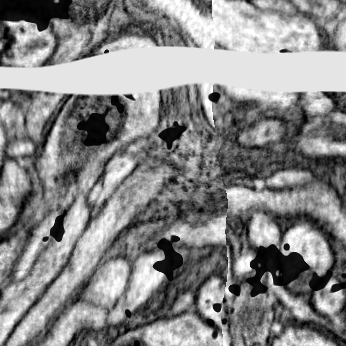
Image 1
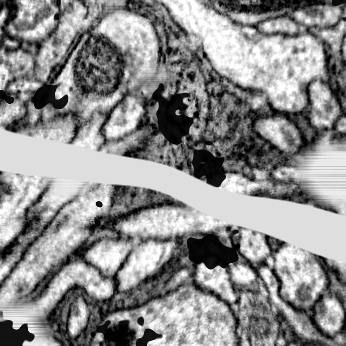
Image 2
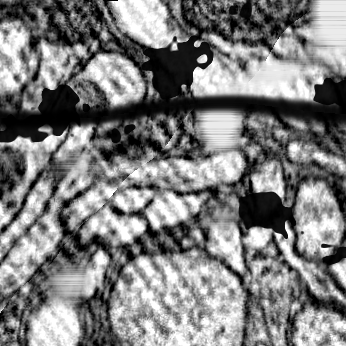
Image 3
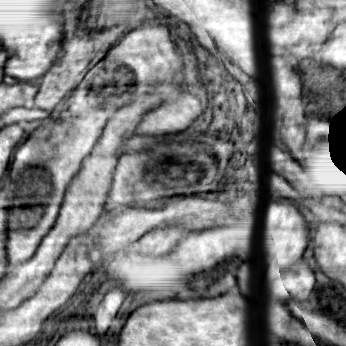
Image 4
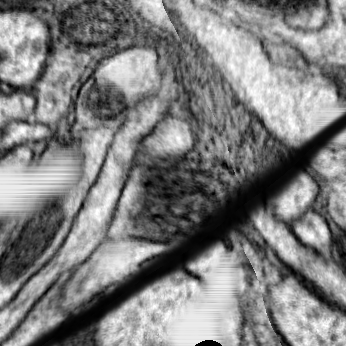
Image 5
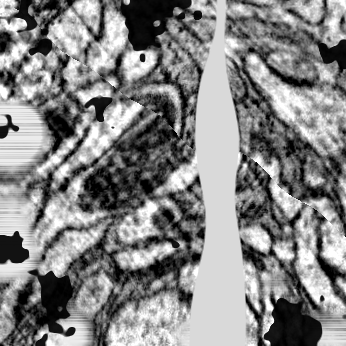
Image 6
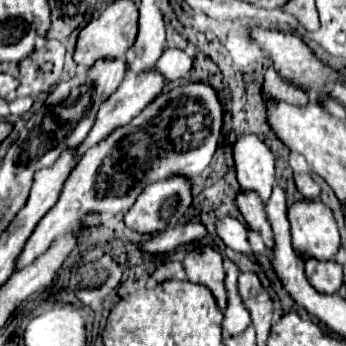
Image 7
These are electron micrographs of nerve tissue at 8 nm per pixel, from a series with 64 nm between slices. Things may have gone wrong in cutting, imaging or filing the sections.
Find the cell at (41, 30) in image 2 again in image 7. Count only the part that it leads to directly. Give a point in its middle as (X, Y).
(9, 15)

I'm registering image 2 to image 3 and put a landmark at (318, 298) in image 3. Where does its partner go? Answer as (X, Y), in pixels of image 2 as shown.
(301, 338)

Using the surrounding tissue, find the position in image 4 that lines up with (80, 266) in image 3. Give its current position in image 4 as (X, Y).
(93, 305)

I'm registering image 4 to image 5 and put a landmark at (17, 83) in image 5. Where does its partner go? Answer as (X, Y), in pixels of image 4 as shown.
(22, 76)

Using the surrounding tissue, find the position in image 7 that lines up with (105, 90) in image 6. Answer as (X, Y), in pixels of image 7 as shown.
(110, 80)

